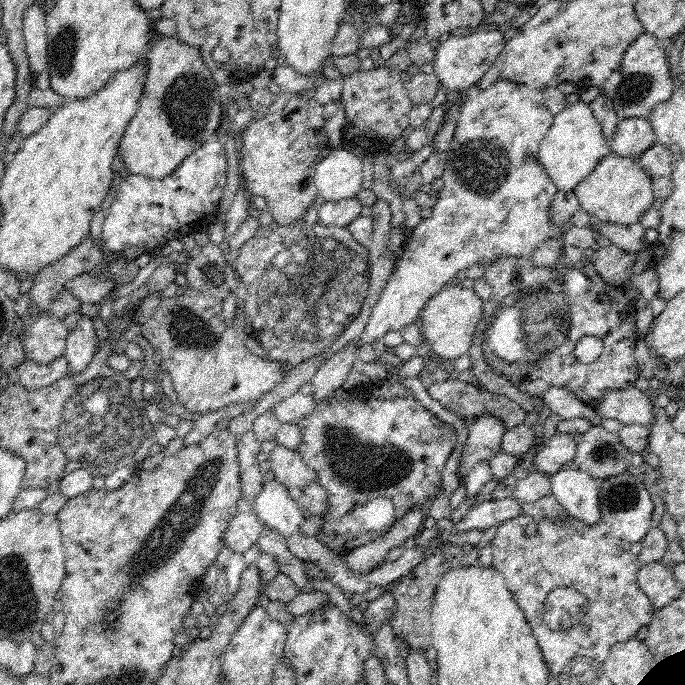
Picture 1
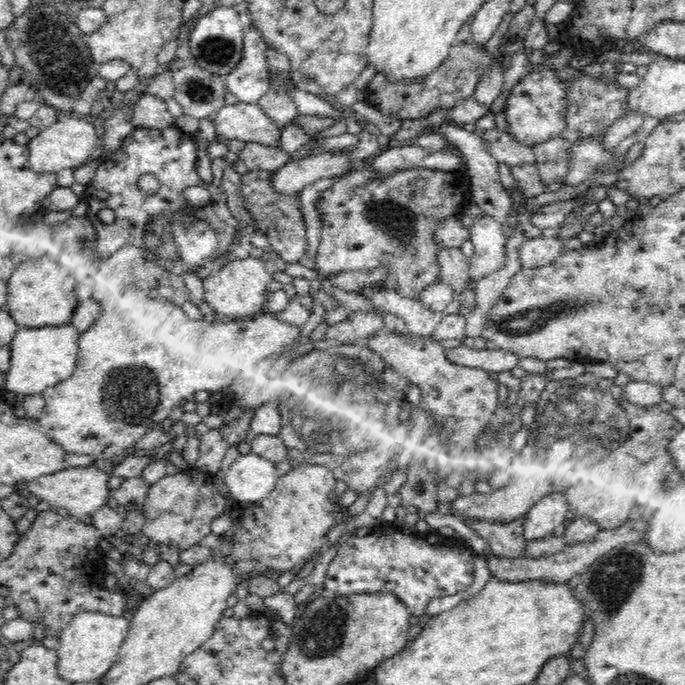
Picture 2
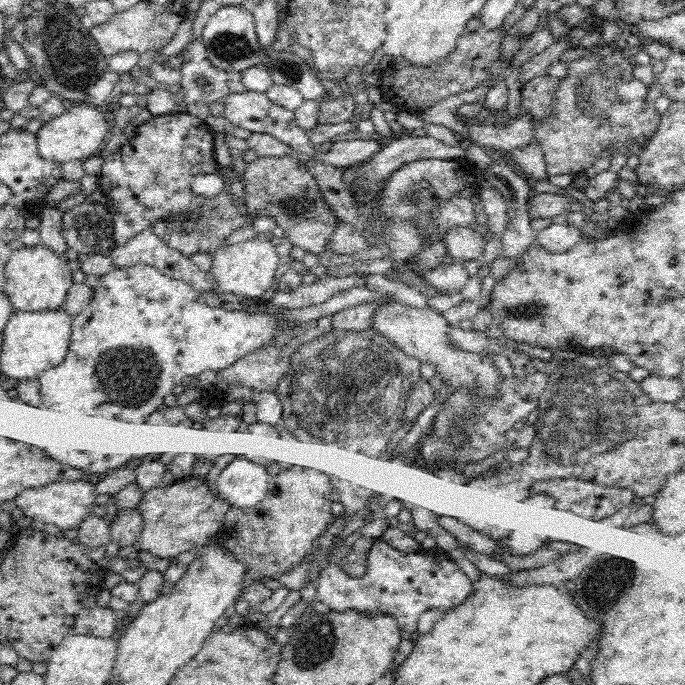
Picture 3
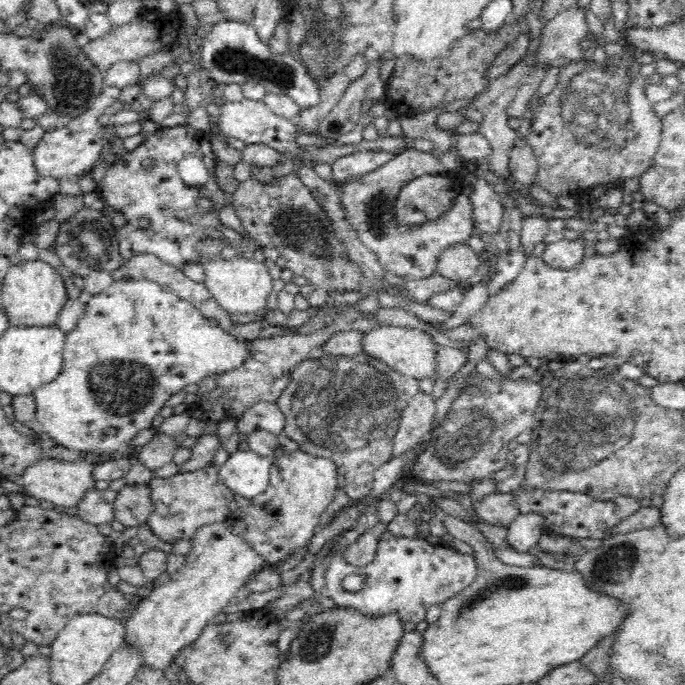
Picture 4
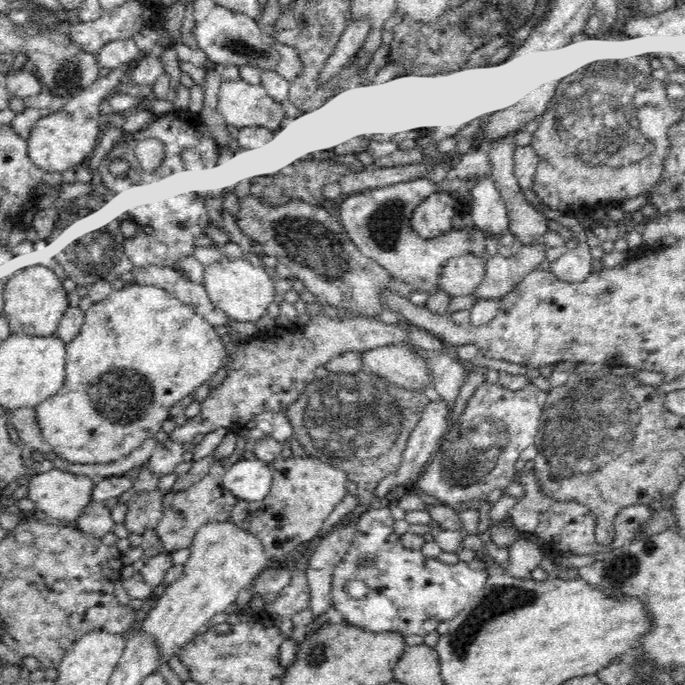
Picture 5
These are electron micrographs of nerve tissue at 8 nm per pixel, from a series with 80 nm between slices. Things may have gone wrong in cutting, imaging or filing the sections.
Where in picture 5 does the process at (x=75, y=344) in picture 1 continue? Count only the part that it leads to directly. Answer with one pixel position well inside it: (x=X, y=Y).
(x=526, y=555)

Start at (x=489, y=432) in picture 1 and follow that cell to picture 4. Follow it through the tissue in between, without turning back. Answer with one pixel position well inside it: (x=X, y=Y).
(x=345, y=169)

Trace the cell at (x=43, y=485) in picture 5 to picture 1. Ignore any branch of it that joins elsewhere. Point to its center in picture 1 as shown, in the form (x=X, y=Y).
(x=461, y=60)

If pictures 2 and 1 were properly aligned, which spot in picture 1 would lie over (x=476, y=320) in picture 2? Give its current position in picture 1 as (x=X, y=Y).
(x=245, y=444)

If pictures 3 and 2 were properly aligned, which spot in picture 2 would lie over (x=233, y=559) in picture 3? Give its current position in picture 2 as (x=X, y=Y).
(x=242, y=551)

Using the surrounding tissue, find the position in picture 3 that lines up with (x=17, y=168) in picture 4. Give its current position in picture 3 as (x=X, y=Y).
(x=20, y=154)

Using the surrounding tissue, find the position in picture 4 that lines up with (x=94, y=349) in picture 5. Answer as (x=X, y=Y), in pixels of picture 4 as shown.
(x=91, y=340)

